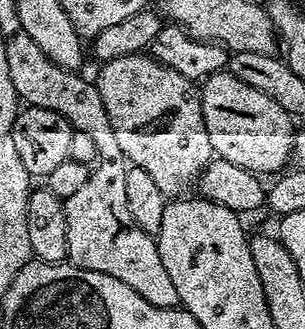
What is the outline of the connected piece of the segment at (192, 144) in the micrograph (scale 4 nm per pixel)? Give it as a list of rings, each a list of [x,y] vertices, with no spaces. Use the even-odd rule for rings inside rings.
[[[135,52],[130,56],[115,58],[114,60],[106,60],[100,65],[101,73],[95,77],[95,83],[99,94],[103,98],[103,106],[107,106],[107,118],[111,118],[111,126],[115,130],[115,138],[119,142],[119,146],[123,150],[126,161],[134,168],[142,168],[147,170],[147,174],[151,174],[151,178],[159,185],[159,190],[163,190],[163,194],[167,198],[181,198],[186,195],[188,188],[192,189],[196,185],[197,180],[201,177],[202,170],[209,165],[209,161],[214,159],[215,153],[211,146],[211,138],[207,138],[207,126],[205,119],[201,113],[201,97],[198,89],[195,87],[194,81],[188,80],[183,74],[179,74],[179,70],[171,70],[165,68],[157,60],[148,54]]]

